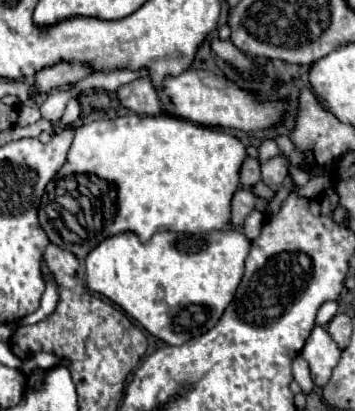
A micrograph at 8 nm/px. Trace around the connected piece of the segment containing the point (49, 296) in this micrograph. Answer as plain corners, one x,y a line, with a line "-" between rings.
47,281
47,285
45,285
45,293
43,293
43,297
41,297
41,305
39,305
39,309
37,309
35,313
23,317
19,323
21,323
21,325
27,325
27,323
43,321
47,315
53,313
53,309
57,307
57,301
59,301
57,285
55,285
55,281

